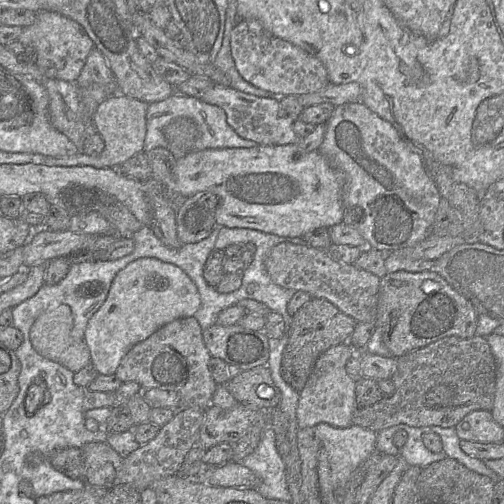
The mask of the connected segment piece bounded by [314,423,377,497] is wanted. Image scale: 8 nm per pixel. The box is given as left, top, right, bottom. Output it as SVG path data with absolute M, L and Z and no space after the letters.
M325 423L316 425L314 431L319 439L320 447L323 447L328 454L337 497L337 488L345 488L352 473L376 451L377 433L356 425L337 428Z

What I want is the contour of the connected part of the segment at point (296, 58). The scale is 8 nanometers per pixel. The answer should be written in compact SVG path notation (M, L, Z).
M239 18L231 32L230 43L232 57L241 76L274 96L314 93L331 84L325 66L317 57L273 36L255 19Z

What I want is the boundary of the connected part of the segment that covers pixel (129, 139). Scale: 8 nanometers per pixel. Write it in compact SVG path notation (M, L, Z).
M112 94L96 109L93 116L93 129L98 132L105 148L98 156L91 157L83 152L69 156L46 156L34 154L33 163L47 166L92 166L95 168L119 168L119 166L135 154L144 150L148 104L134 97Z

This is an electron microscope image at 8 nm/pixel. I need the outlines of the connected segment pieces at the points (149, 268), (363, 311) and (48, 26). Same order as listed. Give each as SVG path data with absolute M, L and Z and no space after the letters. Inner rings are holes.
M140 258L129 263L117 273L104 304L87 324L84 341L90 350L91 364L99 375L115 375L122 358L134 345L176 319L194 316L200 305L200 295L194 282L178 266L156 258Z
M280 243L267 254L265 266L272 282L280 287L325 299L357 323L376 321L381 278L354 264L335 261L327 251L308 245Z
M39 12L35 22L25 27L17 39L34 48L36 65L47 78L76 82L89 53L95 48L85 29L57 12Z

